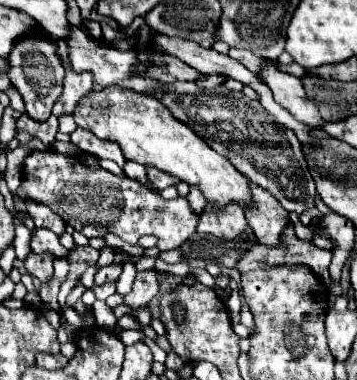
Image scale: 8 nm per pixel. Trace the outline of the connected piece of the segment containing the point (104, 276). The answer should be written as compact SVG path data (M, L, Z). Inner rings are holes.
M117 251L115 254L115 263L99 268L98 272L95 275L94 284L97 286L104 285L108 282L115 282L118 279L118 275L122 273L122 255L120 251Z

